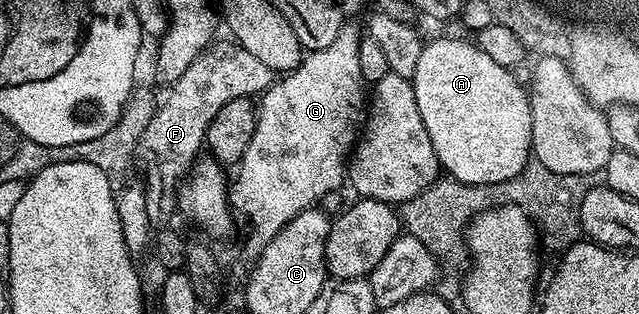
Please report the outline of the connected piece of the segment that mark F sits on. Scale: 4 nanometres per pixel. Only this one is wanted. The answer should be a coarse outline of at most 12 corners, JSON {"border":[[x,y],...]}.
{"border":[[207,49],[167,89],[140,156],[151,227],[176,214],[180,179],[228,100],[276,71]]}

